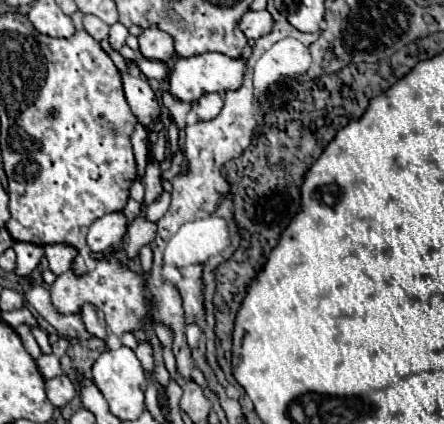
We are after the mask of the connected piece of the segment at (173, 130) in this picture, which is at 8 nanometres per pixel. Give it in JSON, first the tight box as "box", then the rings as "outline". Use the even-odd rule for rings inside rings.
{"box":[166,120,180,154],"outline":[[[172,120],[170,126],[168,126],[168,130],[166,130],[166,138],[168,138],[168,144],[170,144],[170,154],[176,154],[178,152],[178,134],[180,134],[180,128]]]}

